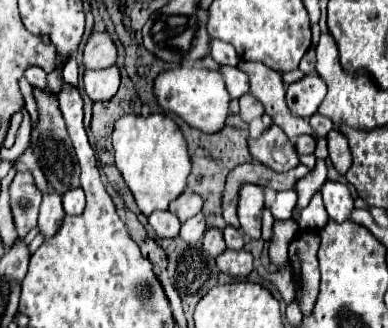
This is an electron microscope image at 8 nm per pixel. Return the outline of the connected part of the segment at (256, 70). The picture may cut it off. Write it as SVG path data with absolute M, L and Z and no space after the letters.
M240 61L238 67L250 77L250 93L258 97L266 113L286 133L288 139L294 141L294 137L302 133L314 135L306 119L290 113L286 105L286 89L284 89L280 73L276 73L274 69L268 69L266 65L250 63L250 61Z

